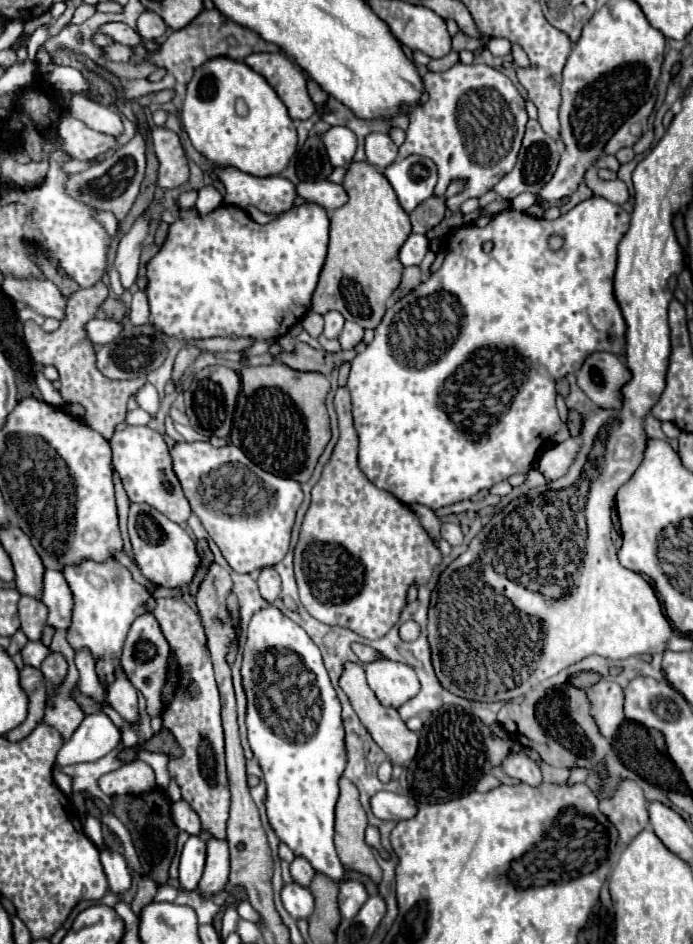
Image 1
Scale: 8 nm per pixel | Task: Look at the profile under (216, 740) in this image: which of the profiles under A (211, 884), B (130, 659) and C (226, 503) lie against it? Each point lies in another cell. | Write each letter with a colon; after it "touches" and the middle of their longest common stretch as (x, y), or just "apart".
A: touches (212, 836)
B: touches (161, 631)
C: apart

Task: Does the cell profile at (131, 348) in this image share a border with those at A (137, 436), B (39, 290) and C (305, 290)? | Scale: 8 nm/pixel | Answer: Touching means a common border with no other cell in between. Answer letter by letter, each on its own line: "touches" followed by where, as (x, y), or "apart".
A: apart
B: apart
C: touches (157, 328)

